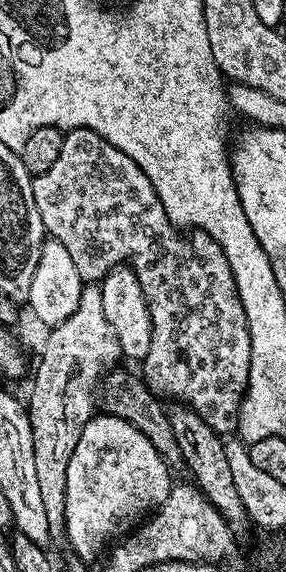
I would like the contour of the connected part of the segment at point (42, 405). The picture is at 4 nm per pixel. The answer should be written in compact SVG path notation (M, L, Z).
M88 284L78 300L78 308L74 308L74 316L62 320L62 324L51 327L47 331L48 339L44 342L44 355L40 363L35 363L32 378L32 391L26 397L26 409L30 428L34 436L34 469L38 475L38 488L42 491L42 505L46 508L46 520L50 524L52 542L67 543L68 533L64 517L66 516L66 472L70 468L70 456L74 456L74 448L78 448L78 440L82 440L82 432L86 424L98 410L98 387L105 374L121 361L118 348L118 336L114 336L114 328L106 320L106 312L102 312L102 292L99 285Z

